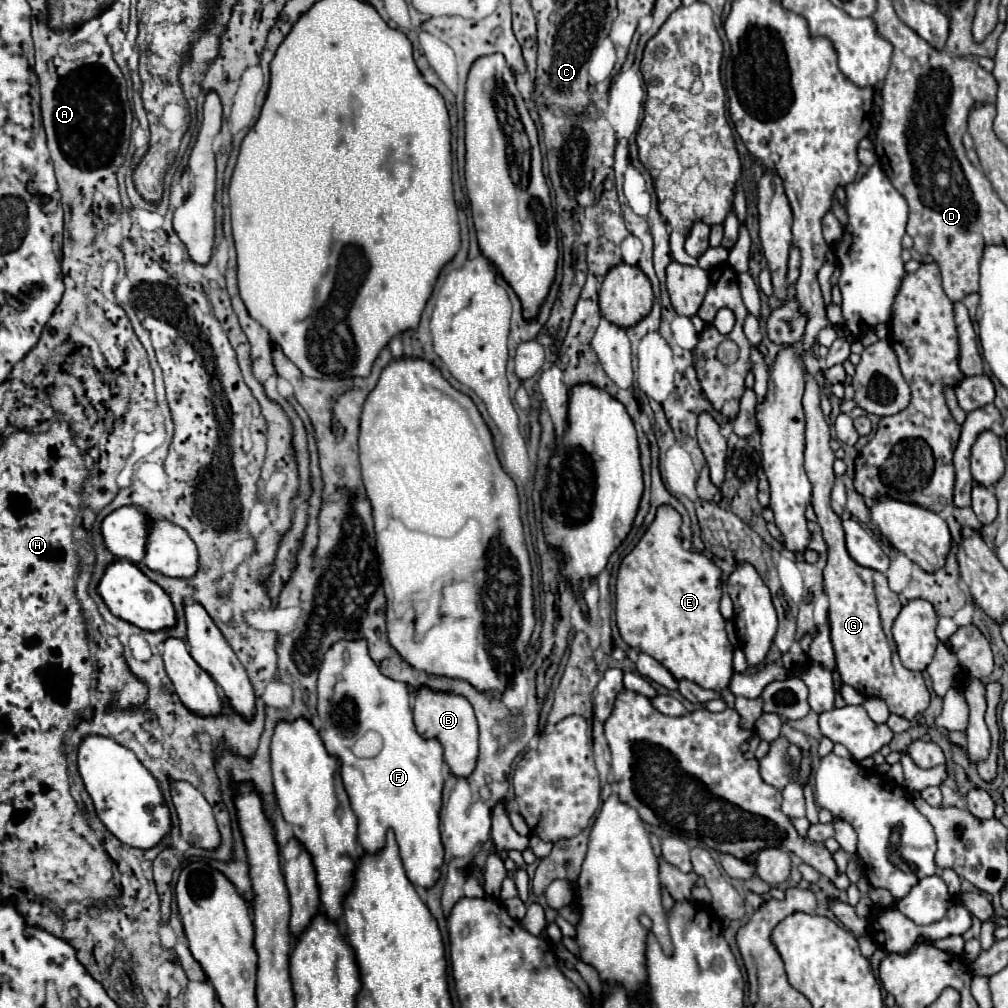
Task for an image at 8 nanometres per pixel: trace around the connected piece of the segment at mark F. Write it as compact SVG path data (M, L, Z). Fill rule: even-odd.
M340 640L328 650L318 674L318 718L320 738L328 754L340 760L340 776L350 806L358 816L358 842L364 852L380 852L386 844L386 830L392 828L408 880L432 888L444 862L440 808L445 761L440 742L424 740L414 728L408 686L380 674L378 666L368 658L364 640ZM368 730L382 736L384 748L376 758L356 758L350 746Z

